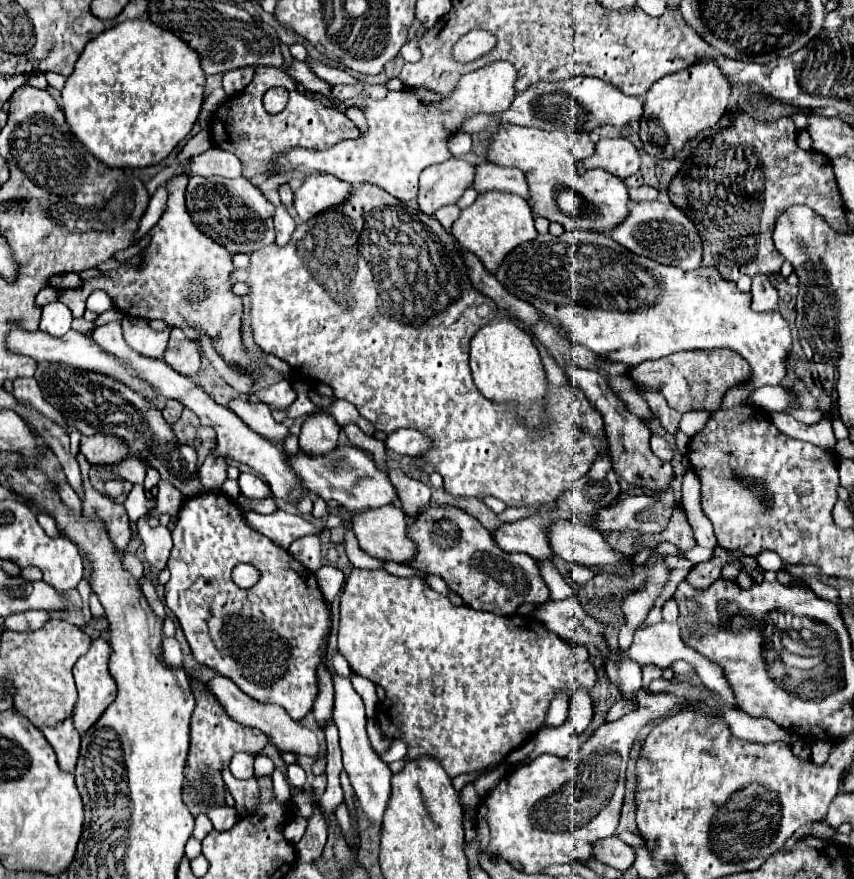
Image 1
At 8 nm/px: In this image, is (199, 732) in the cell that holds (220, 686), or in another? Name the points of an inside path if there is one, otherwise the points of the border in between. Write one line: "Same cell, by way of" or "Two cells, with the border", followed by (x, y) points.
Two cells, with the border (206, 685), (207, 690), (214, 693), (215, 698), (218, 699), (220, 705), (222, 705), (232, 719), (235, 719), (242, 725), (259, 729), (269, 738)

